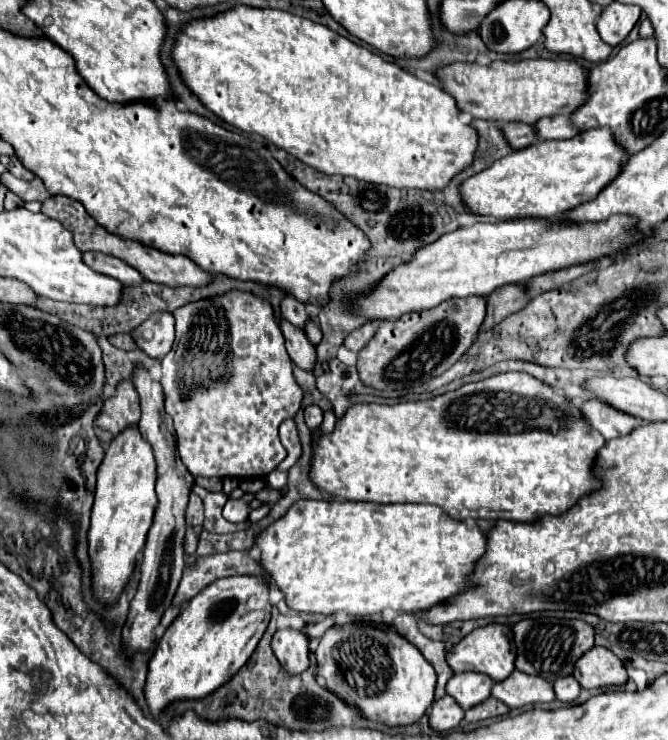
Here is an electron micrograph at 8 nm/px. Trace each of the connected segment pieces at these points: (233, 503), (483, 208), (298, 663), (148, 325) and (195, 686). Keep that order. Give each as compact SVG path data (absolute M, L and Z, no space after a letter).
M245 493L241 499L227 499L225 507L223 507L223 517L231 523L239 523L239 521L247 521L249 515L249 502L255 498L255 494Z
M597 127L597 129L587 129L575 135L573 139L561 139L561 141L537 141L525 149L513 151L511 155L495 161L489 169L473 175L461 185L463 199L467 207L477 213L477 215L489 215L499 221L505 219L515 219L515 217L559 217L581 203L587 203L605 189L621 171L623 163L627 161L627 153L623 147L615 141L611 129L607 127Z
M285 627L275 631L271 647L279 663L285 667L285 671L301 673L309 667L307 643L309 643L309 637L305 635L305 631Z
M153 313L145 323L131 331L131 337L145 355L149 355L151 359L163 359L173 347L171 329L173 329L171 313Z
M223 577L189 601L157 641L149 661L145 697L155 715L175 699L201 699L213 693L247 663L271 619L271 587L265 577Z

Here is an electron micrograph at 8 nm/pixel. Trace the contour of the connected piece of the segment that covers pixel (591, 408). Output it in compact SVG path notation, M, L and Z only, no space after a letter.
M599 399L585 401L579 409L581 409L583 417L587 419L587 423L595 431L599 431L607 441L621 437L621 435L627 435L643 423L639 417L623 413L623 411L607 405L605 401L599 401Z

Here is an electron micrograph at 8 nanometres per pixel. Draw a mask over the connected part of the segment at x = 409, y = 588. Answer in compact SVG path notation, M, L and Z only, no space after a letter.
M297 501L289 507L287 515L269 525L257 539L257 549L261 553L259 563L265 567L267 575L273 579L273 583L285 593L287 605L295 611L305 613L321 613L321 615L333 615L337 611L347 611L349 615L375 615L383 609L393 609L397 613L417 613L431 609L433 605L439 605L471 587L471 573L477 565L477 561L485 553L485 533L479 527L469 529L463 521L451 521L443 509L437 509L435 505L429 504L379 504L379 503L357 503L357 501Z

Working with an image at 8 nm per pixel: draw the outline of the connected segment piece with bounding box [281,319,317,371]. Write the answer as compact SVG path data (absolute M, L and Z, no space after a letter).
M285 319L281 321L281 331L283 331L285 347L287 347L291 361L297 367L301 367L303 371L313 371L317 355L315 355L315 347L309 343L305 331L289 325L289 321L285 321Z

